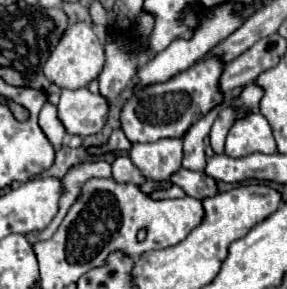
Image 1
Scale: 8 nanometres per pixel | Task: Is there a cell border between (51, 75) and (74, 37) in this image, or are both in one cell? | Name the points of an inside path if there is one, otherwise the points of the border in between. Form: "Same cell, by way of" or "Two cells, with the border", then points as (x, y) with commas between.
Same cell, by way of (68, 54)

